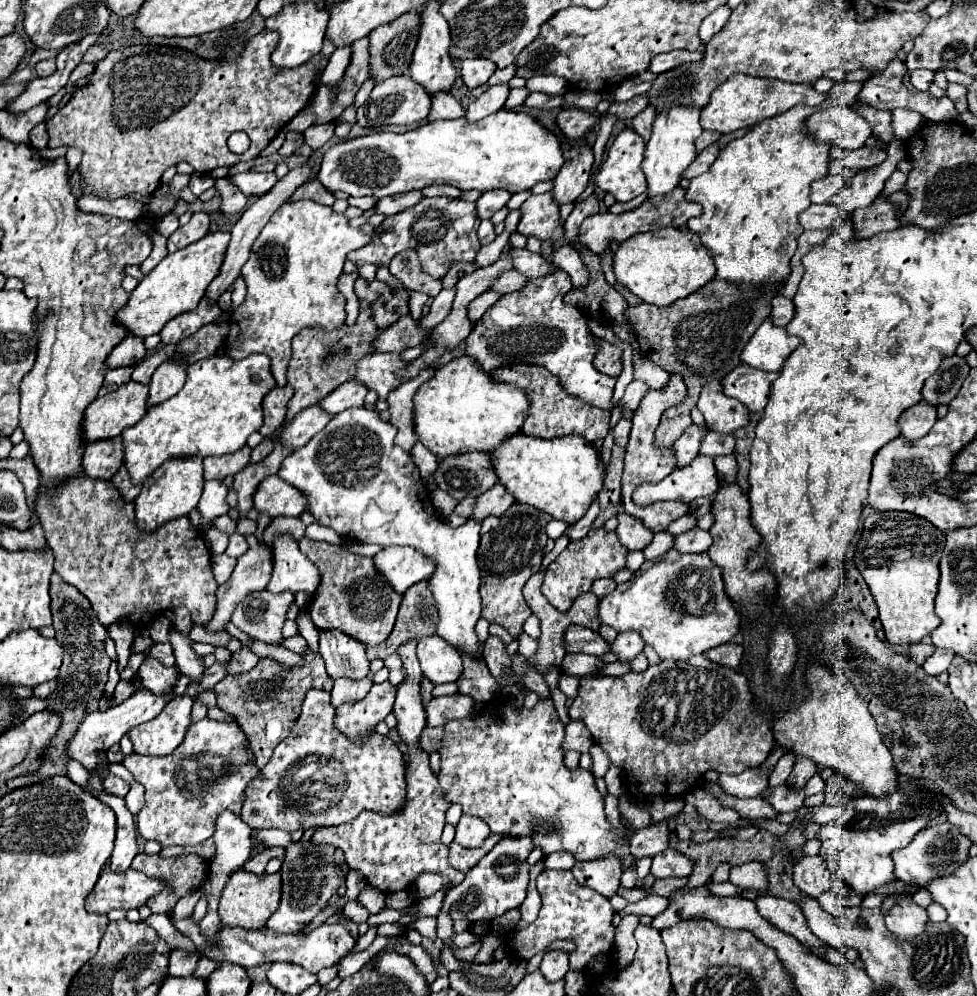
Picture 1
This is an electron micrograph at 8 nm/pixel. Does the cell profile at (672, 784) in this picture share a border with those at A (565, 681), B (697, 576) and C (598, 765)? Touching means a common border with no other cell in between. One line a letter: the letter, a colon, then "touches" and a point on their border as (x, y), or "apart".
A: touches (577, 688)
B: touches (683, 660)
C: touches (604, 750)

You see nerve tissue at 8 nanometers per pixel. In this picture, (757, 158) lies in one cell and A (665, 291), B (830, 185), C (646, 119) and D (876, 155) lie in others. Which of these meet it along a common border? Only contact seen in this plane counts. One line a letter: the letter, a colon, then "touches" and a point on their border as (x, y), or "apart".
A: touches (704, 246)
B: touches (810, 187)
C: apart
D: touches (831, 152)

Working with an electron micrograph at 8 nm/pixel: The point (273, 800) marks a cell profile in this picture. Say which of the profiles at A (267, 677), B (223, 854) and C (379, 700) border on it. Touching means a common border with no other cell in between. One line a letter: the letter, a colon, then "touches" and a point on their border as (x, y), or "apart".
A: touches (295, 722)
B: touches (245, 822)
C: touches (345, 735)

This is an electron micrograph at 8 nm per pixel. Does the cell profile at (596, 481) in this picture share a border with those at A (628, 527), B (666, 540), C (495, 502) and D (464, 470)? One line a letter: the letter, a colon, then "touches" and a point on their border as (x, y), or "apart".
A: apart
B: apart
C: touches (507, 490)
D: touches (494, 467)

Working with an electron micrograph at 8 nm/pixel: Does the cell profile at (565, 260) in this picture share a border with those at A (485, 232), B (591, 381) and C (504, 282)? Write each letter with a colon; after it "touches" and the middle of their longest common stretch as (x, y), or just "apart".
A: apart
B: touches (567, 275)
C: apart

